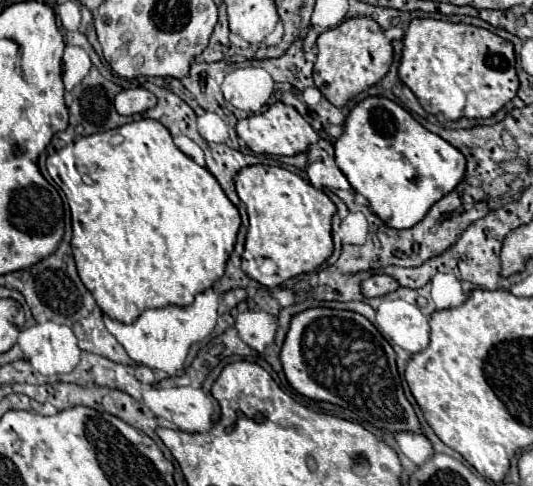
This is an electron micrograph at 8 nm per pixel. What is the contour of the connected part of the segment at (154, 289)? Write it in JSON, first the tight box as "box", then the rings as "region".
{"box":[46,119,241,323],"region":[[[139,119],[139,121],[127,123],[123,127],[111,129],[111,131],[87,135],[87,137],[75,141],[72,146],[64,147],[48,156],[46,167],[53,181],[65,193],[69,207],[71,207],[73,230],[71,245],[73,246],[73,257],[75,257],[75,263],[77,263],[79,277],[85,283],[85,287],[93,293],[97,305],[109,317],[113,317],[121,323],[133,323],[133,319],[137,319],[137,315],[141,315],[141,311],[145,311],[145,309],[167,307],[167,305],[189,305],[189,303],[193,303],[197,293],[209,289],[225,273],[227,259],[235,249],[237,231],[241,227],[239,209],[229,201],[229,197],[225,195],[225,191],[221,189],[217,179],[211,175],[211,171],[207,167],[197,165],[191,157],[187,157],[173,143],[173,137],[163,123],[159,123],[155,119]]]}

